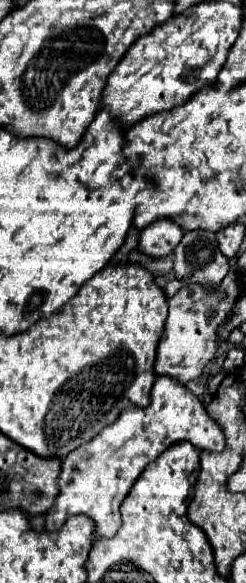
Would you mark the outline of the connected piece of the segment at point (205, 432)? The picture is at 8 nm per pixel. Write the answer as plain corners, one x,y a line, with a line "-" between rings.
157,376
153,388
151,388
151,402
147,408
139,408
139,406
131,406
127,410
121,412
121,416
109,426
103,428
95,438
91,438
89,442
85,442
83,446
75,448
73,452
69,452
63,458
63,466
61,466
61,474
59,474
59,496
55,500
55,504
51,506
51,510
47,512
47,530
59,530
65,520
71,514
87,514
89,518
95,520
97,526
97,536
115,536
117,530
121,528
121,502
125,500
125,496
129,494
131,486
135,484
135,480
139,478
139,474
143,472
143,468
153,462
161,452
165,452
171,444
187,440
193,446
197,446
199,450
211,450
211,452
221,452
225,448
225,434
223,428
219,426
219,422
211,416
207,416
209,412
205,410
203,402
179,380
171,378
171,376

